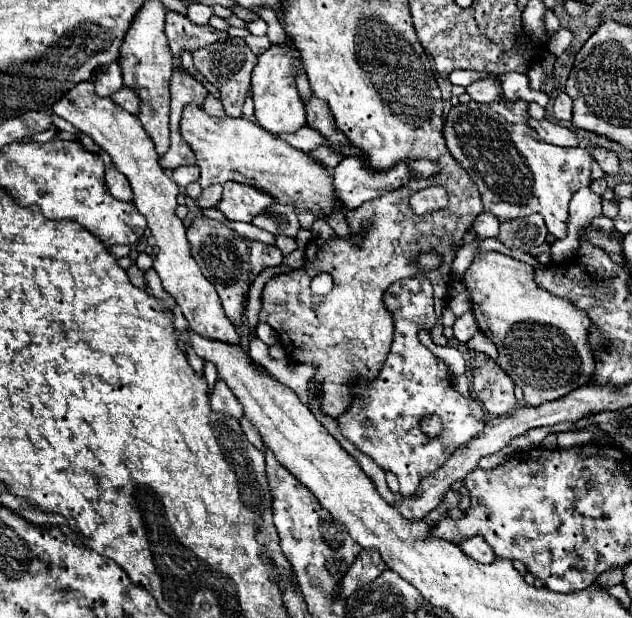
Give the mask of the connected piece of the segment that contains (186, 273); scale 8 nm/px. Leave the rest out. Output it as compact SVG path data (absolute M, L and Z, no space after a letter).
M91 81L73 87L69 95L65 95L53 105L53 111L65 121L69 121L75 129L89 135L103 151L107 151L113 159L113 165L129 179L133 189L133 201L139 213L145 215L151 235L157 239L159 255L153 261L153 269L157 271L163 289L181 307L185 319L189 321L189 327L207 339L233 343L233 345L239 343L239 333L235 325L225 317L215 287L203 277L195 259L191 257L191 245L185 237L185 225L175 215L179 187L173 179L167 177L167 173L157 163L159 157L155 153L153 141L149 141L149 135L143 131L139 119L127 113L125 109L121 109L119 105L115 105L111 99L97 97Z

